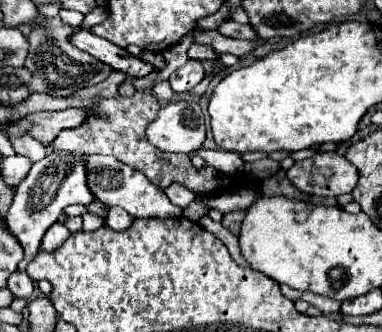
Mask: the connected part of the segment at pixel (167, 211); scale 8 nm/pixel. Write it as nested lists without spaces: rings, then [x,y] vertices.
[[[87,155],[85,159],[85,169],[87,169],[87,185],[95,199],[105,203],[107,207],[123,207],[131,217],[181,217],[183,209],[175,207],[167,195],[153,183],[145,179],[143,173],[133,171],[129,165],[117,161],[111,155]]]

